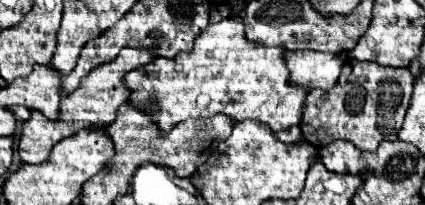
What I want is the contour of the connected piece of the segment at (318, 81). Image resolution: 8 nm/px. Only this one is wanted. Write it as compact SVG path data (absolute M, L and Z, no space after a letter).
M287 51L287 67L291 83L307 89L331 89L337 83L343 61L333 53Z

